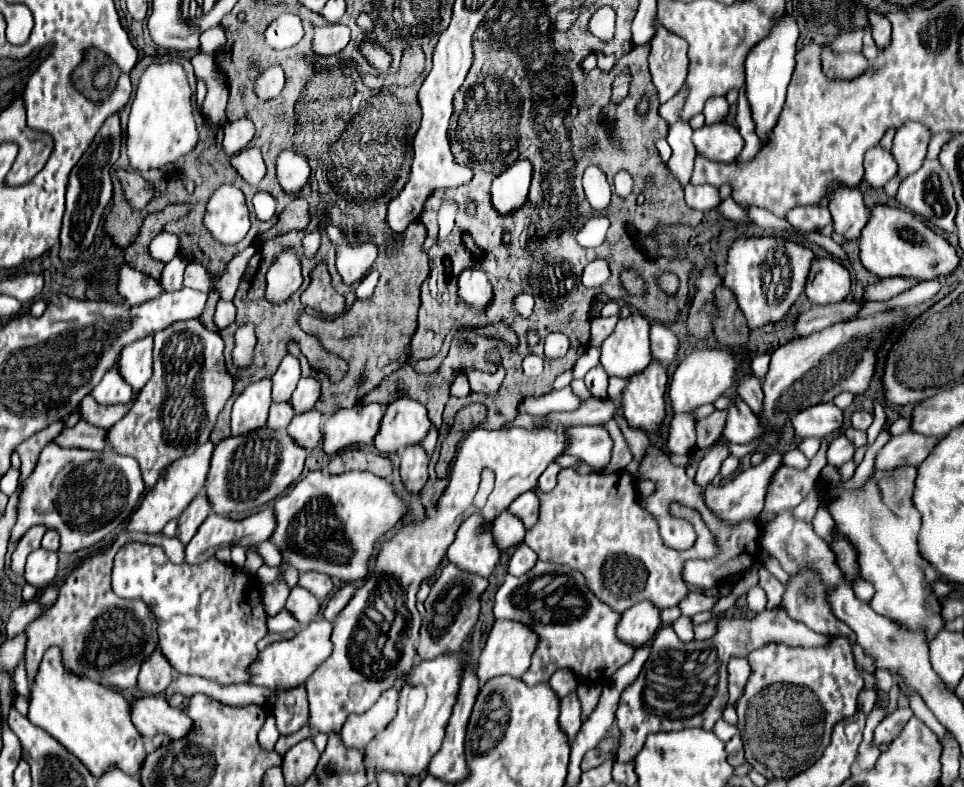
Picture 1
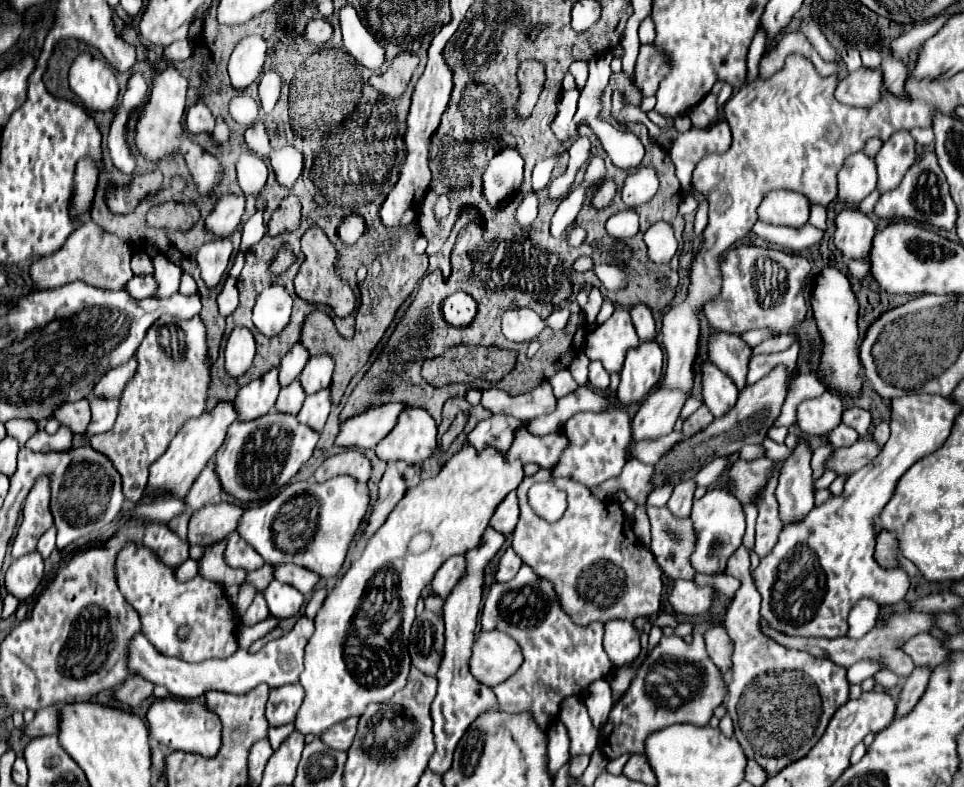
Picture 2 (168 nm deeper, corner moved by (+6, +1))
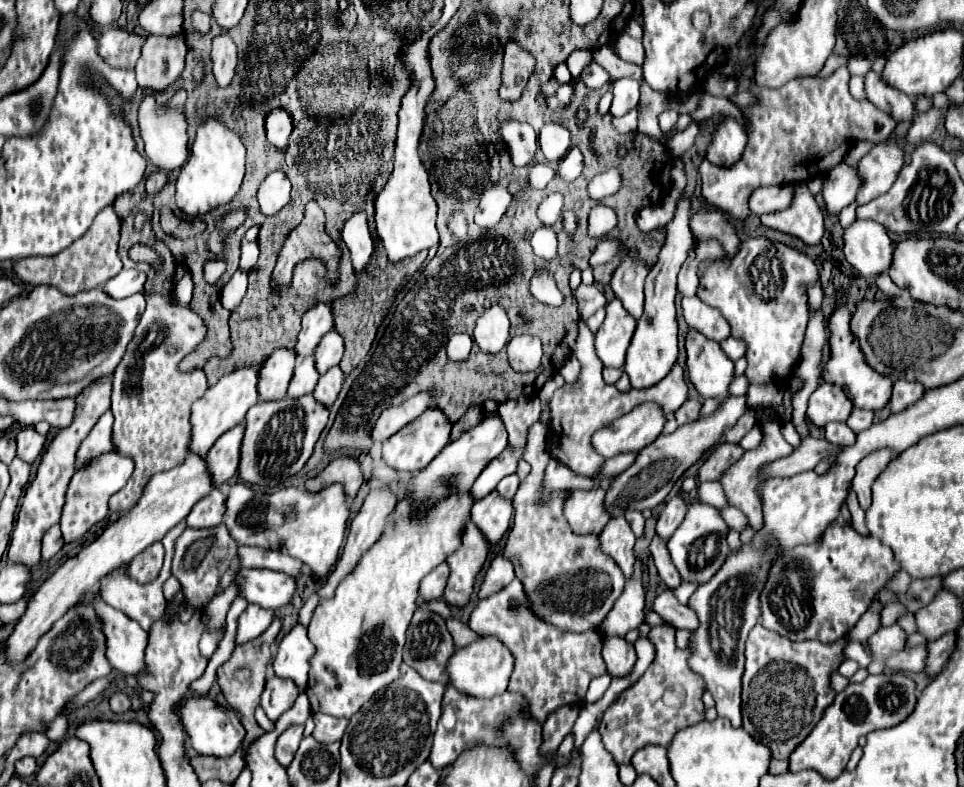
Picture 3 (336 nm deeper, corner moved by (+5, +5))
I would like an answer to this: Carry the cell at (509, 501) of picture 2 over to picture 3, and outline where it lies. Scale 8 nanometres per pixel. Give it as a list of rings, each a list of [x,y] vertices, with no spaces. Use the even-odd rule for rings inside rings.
[[[498,491],[488,493],[472,507],[472,521],[494,545],[508,531],[512,519],[512,499],[502,497]]]

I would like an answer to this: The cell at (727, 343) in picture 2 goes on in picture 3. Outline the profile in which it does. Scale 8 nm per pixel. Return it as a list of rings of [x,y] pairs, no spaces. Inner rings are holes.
[[[684,297],[682,299],[682,309],[684,309],[684,319],[690,327],[700,331],[704,337],[720,343],[730,337],[730,327],[728,321],[716,311],[714,307],[708,307],[696,297]]]

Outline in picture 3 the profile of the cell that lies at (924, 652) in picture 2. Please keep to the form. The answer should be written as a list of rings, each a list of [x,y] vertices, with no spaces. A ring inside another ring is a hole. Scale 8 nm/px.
[[[894,623],[890,627],[880,627],[870,639],[870,649],[872,649],[872,663],[868,667],[868,673],[882,673],[884,671],[884,659],[892,653],[898,653],[906,649],[906,631]]]

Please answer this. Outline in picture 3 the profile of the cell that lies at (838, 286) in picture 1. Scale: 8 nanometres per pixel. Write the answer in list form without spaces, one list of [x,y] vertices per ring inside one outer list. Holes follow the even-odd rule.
[[[844,289],[836,291],[836,307],[828,319],[828,345],[830,345],[830,357],[824,365],[824,375],[822,379],[832,383],[832,385],[840,385],[844,387],[846,397],[854,403],[854,407],[862,407],[862,409],[882,409],[886,407],[888,399],[890,399],[890,391],[892,391],[892,381],[890,379],[882,379],[880,373],[876,373],[864,359],[864,353],[860,349],[858,339],[854,337],[852,329],[850,329],[850,319],[852,319],[852,311],[848,309],[848,293]]]

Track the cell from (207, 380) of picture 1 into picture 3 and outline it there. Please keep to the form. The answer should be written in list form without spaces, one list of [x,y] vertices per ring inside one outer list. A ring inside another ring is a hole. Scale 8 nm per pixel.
[[[148,291],[146,311],[136,327],[134,339],[126,349],[124,359],[114,371],[112,385],[112,443],[114,451],[132,457],[134,473],[128,479],[128,485],[120,489],[110,499],[110,511],[128,511],[136,505],[142,495],[144,485],[154,473],[168,471],[180,465],[188,455],[188,415],[196,399],[206,391],[204,371],[196,369],[184,373],[178,369],[180,361],[192,353],[206,337],[206,325],[200,315],[190,307],[178,307],[170,303],[164,295]],[[138,353],[142,353],[138,361]]]

